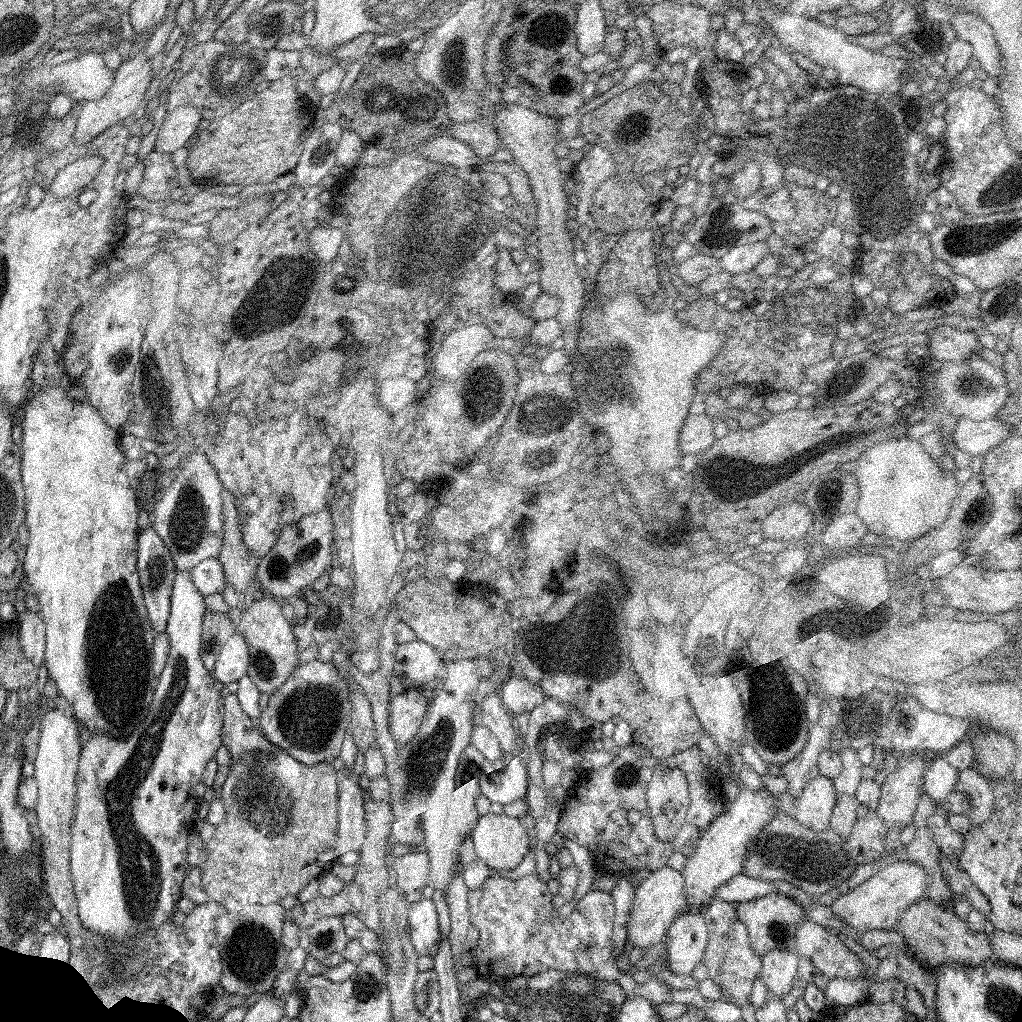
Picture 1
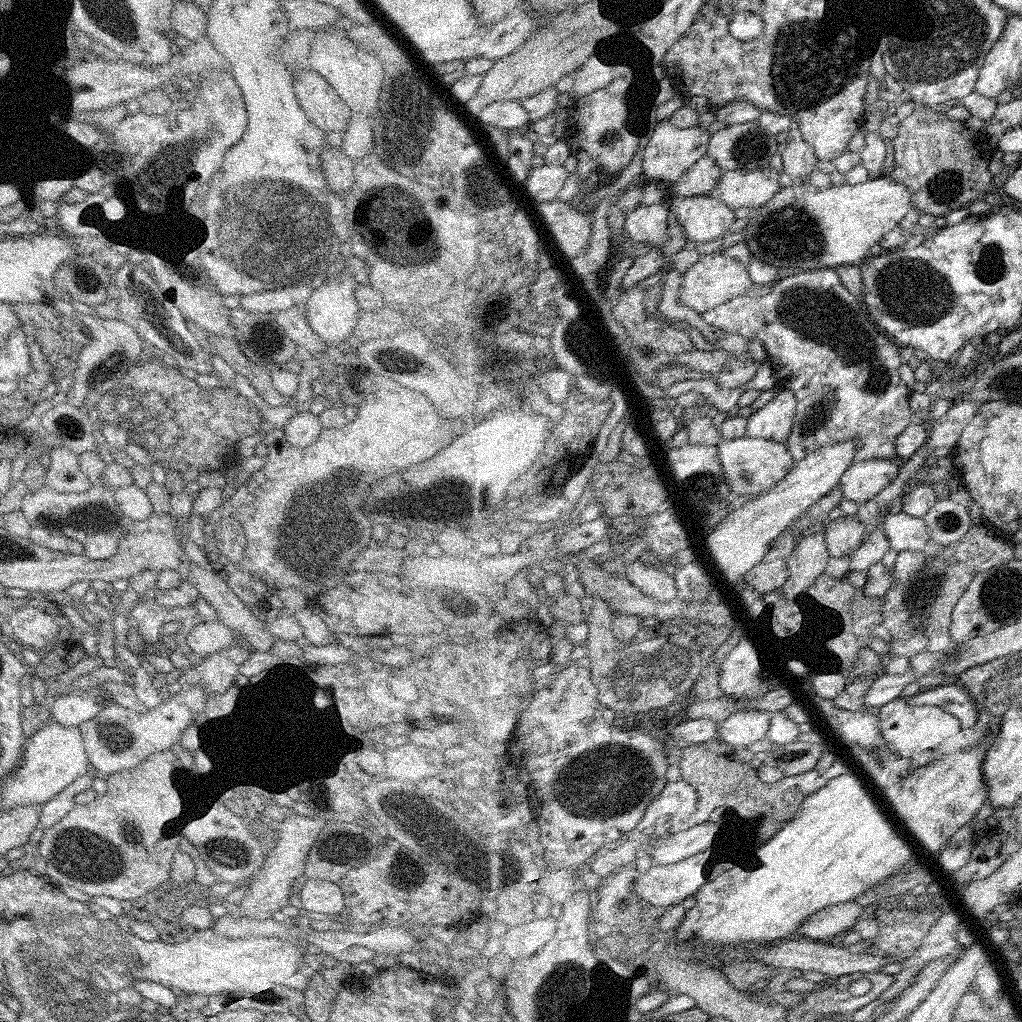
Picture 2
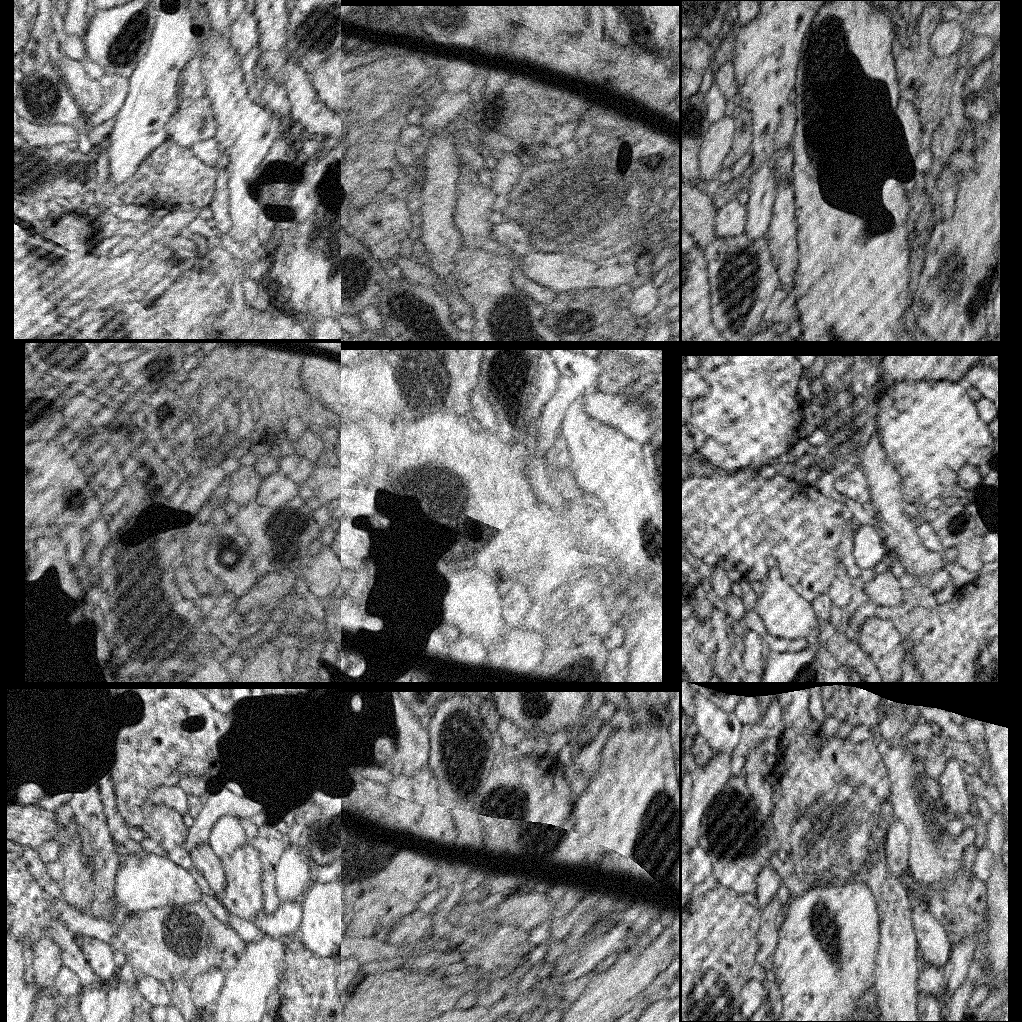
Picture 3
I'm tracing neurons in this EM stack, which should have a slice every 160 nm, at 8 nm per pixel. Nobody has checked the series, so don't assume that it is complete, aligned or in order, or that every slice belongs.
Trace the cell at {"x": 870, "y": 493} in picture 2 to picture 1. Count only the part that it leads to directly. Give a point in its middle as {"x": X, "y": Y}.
{"x": 421, "y": 926}

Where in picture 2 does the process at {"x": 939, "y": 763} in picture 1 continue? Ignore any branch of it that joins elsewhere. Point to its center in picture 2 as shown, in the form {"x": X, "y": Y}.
{"x": 512, "y": 115}

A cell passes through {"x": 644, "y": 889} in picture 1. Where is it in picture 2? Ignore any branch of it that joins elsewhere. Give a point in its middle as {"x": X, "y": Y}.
{"x": 715, "y": 281}

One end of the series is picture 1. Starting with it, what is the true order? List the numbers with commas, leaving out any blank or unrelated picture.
1, 3, 2

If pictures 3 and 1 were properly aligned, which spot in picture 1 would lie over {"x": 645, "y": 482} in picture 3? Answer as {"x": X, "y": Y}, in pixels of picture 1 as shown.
{"x": 619, "y": 636}

